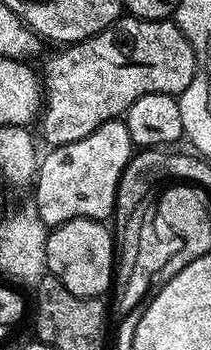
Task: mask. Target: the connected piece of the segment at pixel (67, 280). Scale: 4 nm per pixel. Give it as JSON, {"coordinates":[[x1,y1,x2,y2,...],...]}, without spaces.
{"coordinates":[[72,219,63,225,55,225,47,235,47,270,49,276,60,279,72,295,81,297,102,297,106,288,111,288,116,268,116,241,110,238,107,226,92,219]]}

